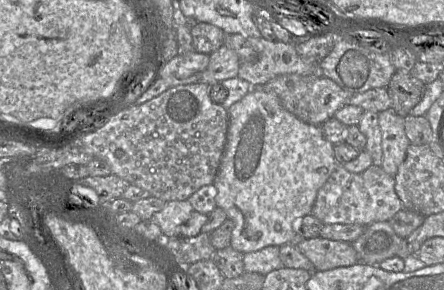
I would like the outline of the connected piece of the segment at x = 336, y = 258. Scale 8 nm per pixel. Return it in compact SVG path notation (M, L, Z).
M317 237L297 239L294 243L299 251L313 263L315 271L346 267L360 262L350 242Z

